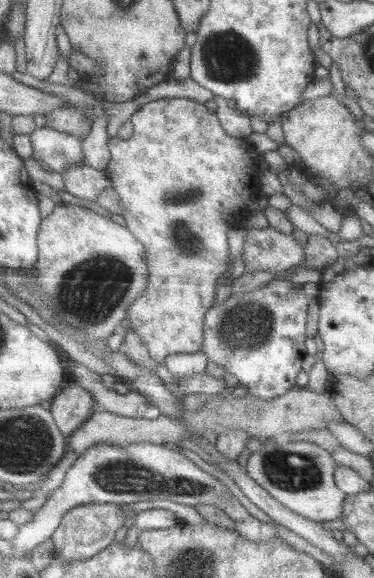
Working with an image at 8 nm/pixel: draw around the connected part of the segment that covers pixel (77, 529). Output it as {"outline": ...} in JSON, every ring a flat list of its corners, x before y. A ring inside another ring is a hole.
{"outline":[[89,503,73,507,64,516,64,520,52,536,55,545,55,557,62,561,73,562,79,559,91,559,114,543,119,528,125,527,127,508,119,503]]}

